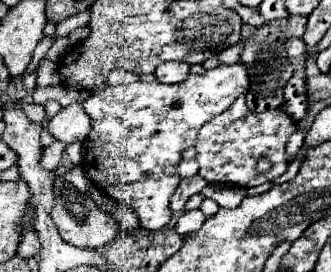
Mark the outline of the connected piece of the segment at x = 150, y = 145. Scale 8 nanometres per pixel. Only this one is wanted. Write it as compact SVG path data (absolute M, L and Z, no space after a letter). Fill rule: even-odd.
M243 63L217 65L215 69L207 69L203 75L189 75L183 83L177 85L163 85L157 81L153 83L137 81L131 85L105 87L103 91L91 95L85 101L85 111L93 119L93 129L85 139L87 155L83 161L83 171L99 191L131 207L145 229L149 231L161 229L163 225L167 225L171 217L169 199L175 187L179 185L179 179L173 177L175 167L181 161L181 153L187 147L195 145L195 137L203 123L211 121L211 117L229 109L229 105L237 97L247 95L247 89L249 89L249 73Z

